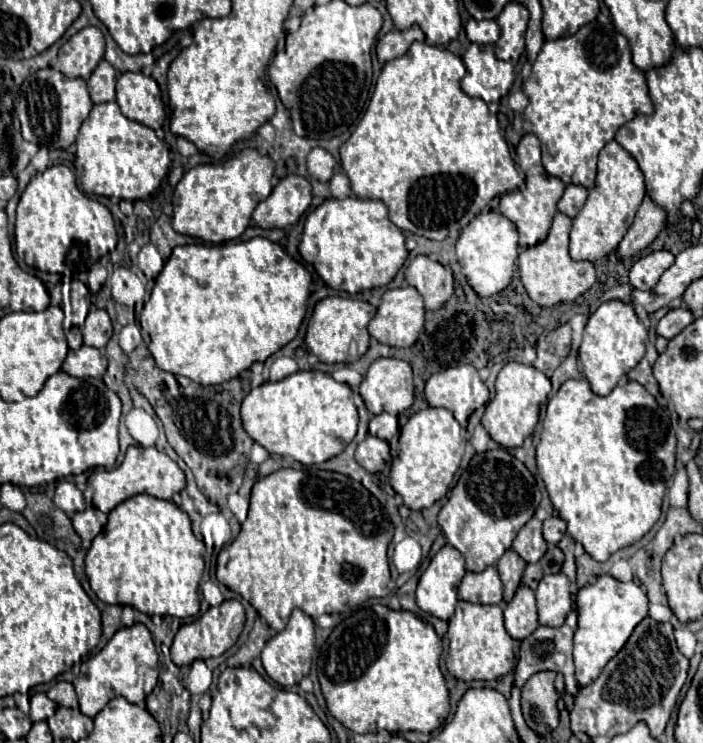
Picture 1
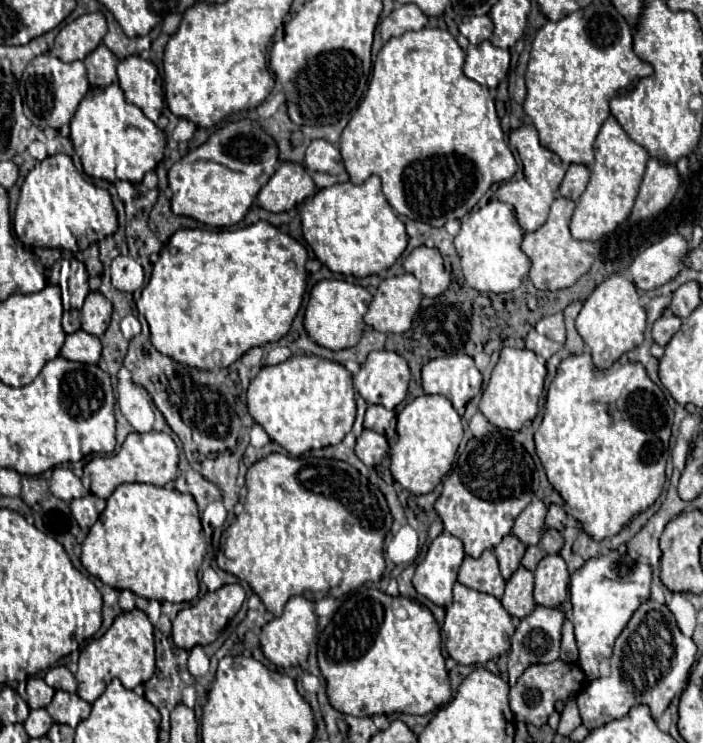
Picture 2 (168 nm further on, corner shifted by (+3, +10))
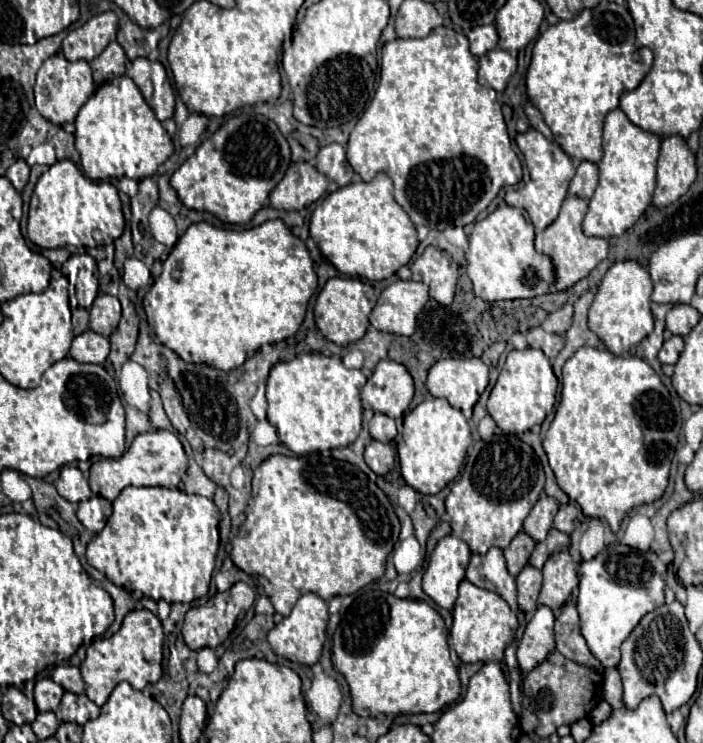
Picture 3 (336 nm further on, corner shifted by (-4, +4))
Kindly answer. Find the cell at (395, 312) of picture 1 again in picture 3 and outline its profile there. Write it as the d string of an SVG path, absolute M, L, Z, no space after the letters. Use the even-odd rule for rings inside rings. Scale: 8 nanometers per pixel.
M396 280L382 290L370 312L370 324L380 332L410 336L428 298L428 286L424 282Z

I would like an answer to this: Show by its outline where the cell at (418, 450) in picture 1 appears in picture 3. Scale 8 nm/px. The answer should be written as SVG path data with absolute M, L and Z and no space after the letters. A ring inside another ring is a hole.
M430 398L404 416L403 444L397 447L402 478L420 494L436 494L460 474L466 450L472 442L470 426L464 414L444 398Z

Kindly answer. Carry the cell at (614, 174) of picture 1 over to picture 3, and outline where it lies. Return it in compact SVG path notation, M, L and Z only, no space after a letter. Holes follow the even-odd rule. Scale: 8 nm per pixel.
M616 108L604 120L604 158L598 162L600 184L590 198L588 212L584 218L584 234L612 238L624 234L648 208L654 194L656 178L656 160L660 152L660 136L646 132L632 124L628 116Z

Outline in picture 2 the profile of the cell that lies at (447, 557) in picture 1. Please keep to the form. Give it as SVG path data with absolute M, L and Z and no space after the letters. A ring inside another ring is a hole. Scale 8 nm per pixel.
M441 532L431 542L425 560L415 570L415 590L429 598L433 604L447 608L451 602L451 588L457 580L463 558L463 542L449 532Z

